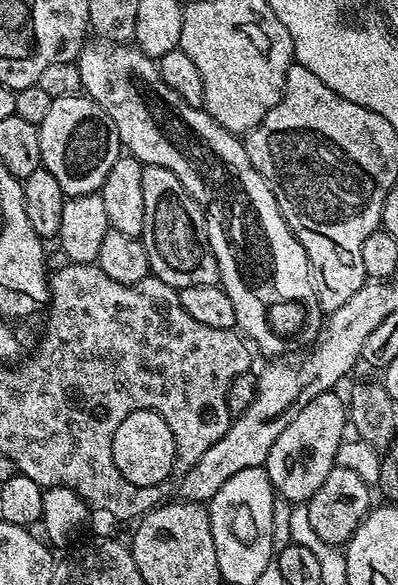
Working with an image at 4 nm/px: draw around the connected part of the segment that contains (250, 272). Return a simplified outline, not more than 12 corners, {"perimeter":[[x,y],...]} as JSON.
{"perimeter":[[85,41],[83,93],[127,153],[204,207],[239,333],[276,354],[272,302],[312,265],[243,141],[139,46]]}

